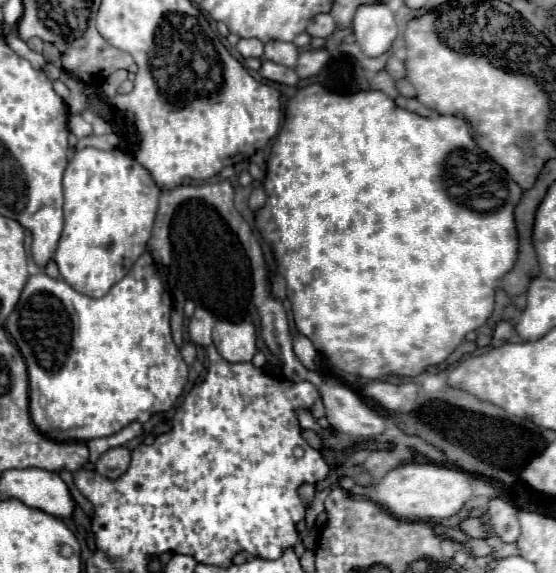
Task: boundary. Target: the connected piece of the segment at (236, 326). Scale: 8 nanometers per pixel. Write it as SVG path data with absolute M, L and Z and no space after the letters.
M222 319L214 325L212 339L218 353L230 363L252 361L256 353L256 327L250 321L232 323Z

